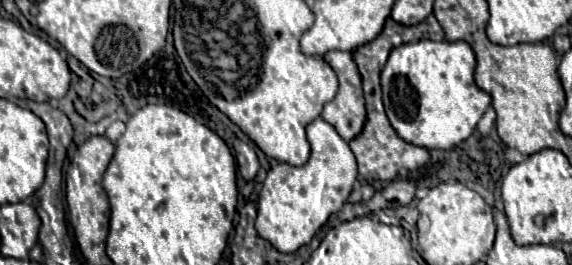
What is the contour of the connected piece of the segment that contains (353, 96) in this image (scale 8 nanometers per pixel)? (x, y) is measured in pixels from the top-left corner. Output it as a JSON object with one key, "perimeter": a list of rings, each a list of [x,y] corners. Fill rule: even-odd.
{"perimeter":[[[328,52],[324,56],[326,62],[334,68],[338,76],[339,88],[332,102],[328,102],[322,110],[322,118],[340,132],[344,140],[352,140],[364,128],[366,110],[364,110],[364,94],[360,72],[352,60],[350,52]]]}

